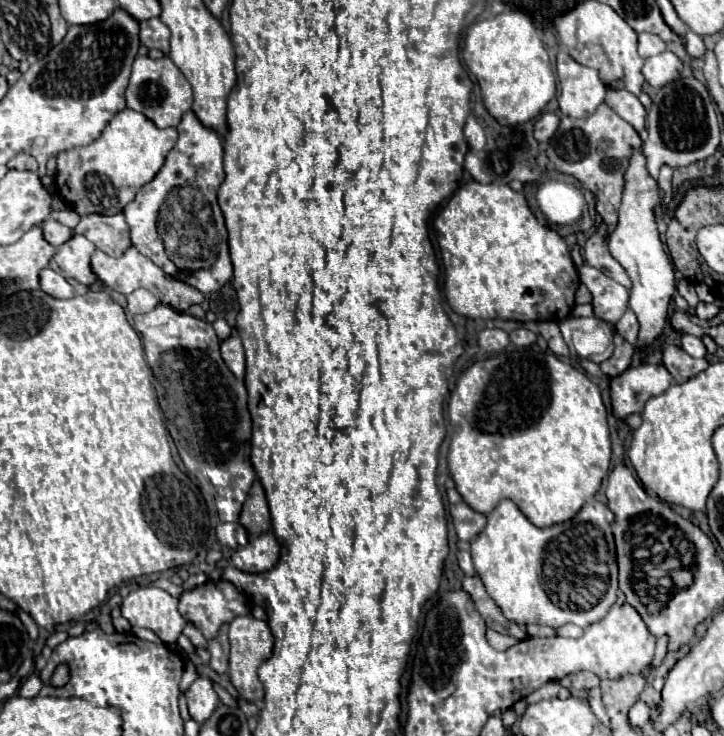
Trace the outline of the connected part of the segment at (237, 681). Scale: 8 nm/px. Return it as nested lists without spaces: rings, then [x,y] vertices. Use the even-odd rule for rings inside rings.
[[[238,616],[230,622],[228,640],[230,640],[228,676],[230,676],[232,686],[248,702],[260,702],[264,698],[264,688],[262,688],[262,682],[258,680],[256,672],[258,672],[258,666],[272,654],[272,646],[274,646],[274,638],[272,638],[272,632],[270,632],[268,624],[264,620],[252,618],[252,616]]]

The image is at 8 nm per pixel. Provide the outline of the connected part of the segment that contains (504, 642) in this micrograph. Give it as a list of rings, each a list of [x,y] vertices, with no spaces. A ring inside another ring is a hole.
[[[486,628],[486,638],[490,642],[492,648],[496,650],[508,650],[510,646],[514,646],[518,640],[516,638],[510,638],[510,636],[504,636],[500,632],[492,632],[492,628]]]

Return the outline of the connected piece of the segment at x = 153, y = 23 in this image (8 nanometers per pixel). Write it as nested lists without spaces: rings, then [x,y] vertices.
[[[150,18],[150,20],[142,20],[140,22],[140,42],[148,48],[158,48],[162,50],[164,56],[170,54],[170,30],[166,24],[162,24],[158,18]]]

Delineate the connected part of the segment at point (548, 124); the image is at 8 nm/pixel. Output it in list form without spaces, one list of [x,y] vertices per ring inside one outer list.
[[[552,112],[540,114],[536,118],[536,122],[534,122],[534,138],[538,142],[548,142],[552,138],[552,134],[556,132],[558,122],[560,122],[560,118],[556,114],[552,114]]]

